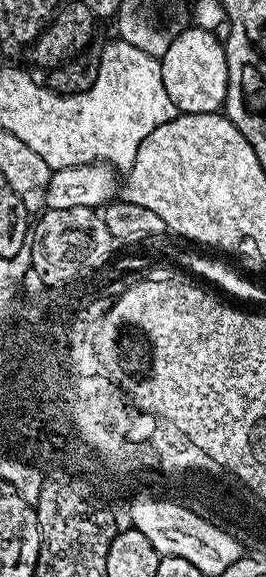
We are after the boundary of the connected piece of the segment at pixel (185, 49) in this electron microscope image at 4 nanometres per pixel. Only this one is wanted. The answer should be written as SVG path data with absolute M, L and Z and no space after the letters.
M188 25L172 37L169 48L159 59L165 92L180 114L218 114L227 101L227 52L218 33Z

